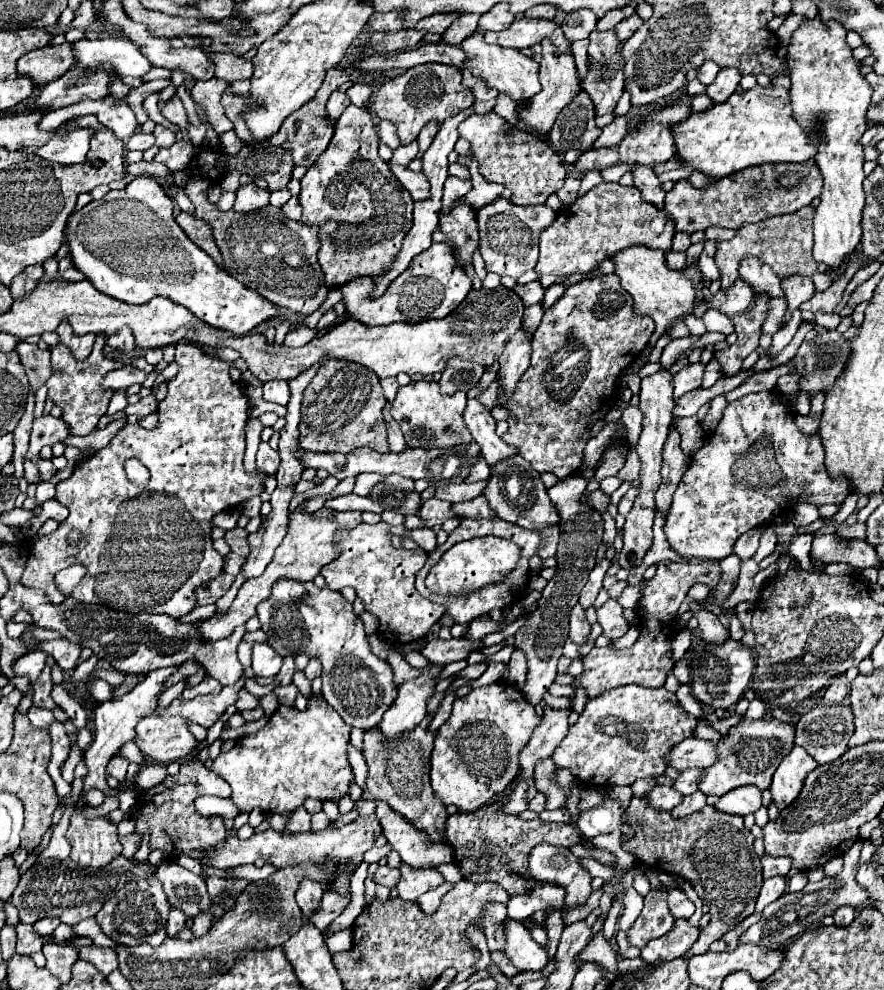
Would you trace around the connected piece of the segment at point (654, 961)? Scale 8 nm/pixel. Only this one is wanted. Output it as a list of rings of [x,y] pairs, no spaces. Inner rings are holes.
[[[678,919],[674,923],[674,927],[670,929],[670,933],[650,941],[646,947],[642,947],[642,959],[648,965],[662,965],[666,961],[684,957],[690,947],[696,943],[700,935],[698,927],[690,927],[690,923],[686,919]]]

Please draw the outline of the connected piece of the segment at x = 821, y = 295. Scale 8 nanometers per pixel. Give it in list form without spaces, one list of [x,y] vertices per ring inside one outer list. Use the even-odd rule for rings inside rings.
[[[854,253],[854,257],[850,257],[850,269],[846,269],[846,273],[842,273],[842,277],[838,277],[838,281],[834,281],[826,291],[816,291],[814,297],[806,303],[802,303],[802,311],[812,311],[812,313],[832,313],[834,307],[840,303],[842,299],[842,293],[848,285],[848,281],[852,279],[852,275],[860,269],[860,259],[858,255]]]

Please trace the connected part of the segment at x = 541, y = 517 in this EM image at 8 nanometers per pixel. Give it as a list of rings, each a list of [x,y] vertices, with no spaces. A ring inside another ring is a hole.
[[[520,455],[510,457],[510,461],[500,461],[494,467],[494,471],[496,473],[488,479],[488,487],[484,489],[484,497],[490,501],[490,507],[498,513],[500,519],[504,519],[508,523],[514,523],[518,527],[524,527],[524,529],[532,529],[532,531],[542,531],[546,527],[552,527],[552,525],[560,523],[560,513],[552,505],[552,501],[548,499],[546,487],[540,481],[540,473],[534,471],[532,465],[526,459],[522,459]],[[510,477],[518,477],[522,481],[522,491],[506,491],[504,489],[506,481]]]

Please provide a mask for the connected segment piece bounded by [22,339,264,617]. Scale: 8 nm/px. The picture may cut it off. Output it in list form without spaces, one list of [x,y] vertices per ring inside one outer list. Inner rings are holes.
[[[182,339],[178,341],[176,345],[176,363],[180,367],[178,375],[168,383],[168,397],[158,405],[158,415],[160,415],[160,423],[156,429],[152,431],[146,431],[138,425],[126,425],[112,441],[108,447],[100,449],[94,457],[90,459],[82,459],[72,477],[66,479],[66,481],[60,481],[56,485],[56,499],[66,505],[70,509],[70,515],[64,523],[60,523],[60,527],[38,539],[32,547],[30,547],[30,555],[28,555],[28,563],[26,563],[26,569],[24,569],[24,575],[22,575],[22,585],[24,587],[34,587],[34,589],[42,589],[52,603],[62,603],[66,599],[66,595],[56,587],[54,583],[54,577],[58,571],[70,567],[70,565],[84,565],[86,567],[86,575],[80,579],[80,583],[74,587],[74,593],[70,593],[70,597],[76,597],[78,601],[84,601],[84,603],[102,603],[106,605],[108,609],[114,609],[114,611],[124,611],[124,613],[166,613],[166,615],[172,615],[172,617],[184,617],[188,615],[194,607],[196,607],[196,595],[194,591],[198,587],[204,587],[208,585],[210,581],[214,581],[220,573],[222,573],[222,567],[224,567],[224,557],[212,547],[212,519],[222,513],[222,511],[228,511],[228,509],[234,509],[238,507],[240,503],[248,501],[250,497],[256,497],[264,491],[264,477],[262,473],[258,471],[258,475],[250,475],[246,473],[244,469],[244,449],[246,449],[246,435],[244,435],[244,427],[246,427],[246,421],[248,421],[248,397],[246,393],[242,393],[242,387],[240,383],[234,383],[230,377],[229,369],[230,363],[206,353],[202,347],[198,347],[194,341],[188,341],[188,339]],[[126,459],[140,459],[142,465],[150,471],[150,481],[148,485],[140,487],[136,483],[132,483],[128,477],[126,477],[126,471],[124,471],[124,461]]]

